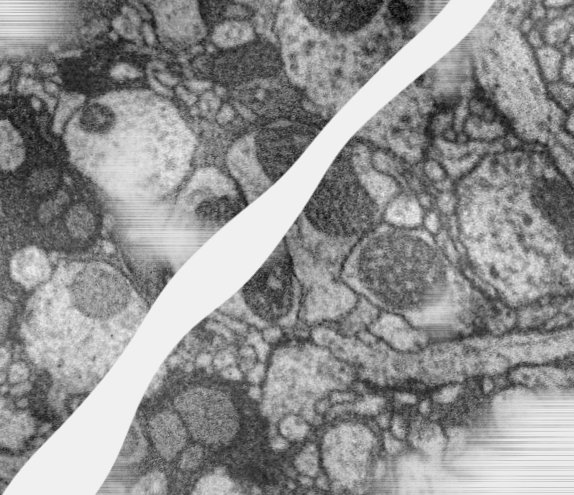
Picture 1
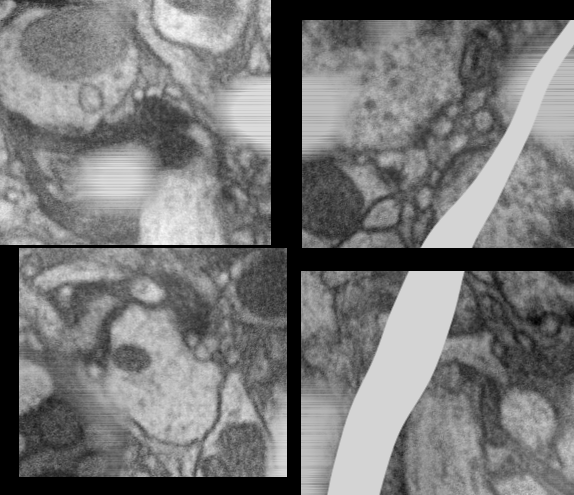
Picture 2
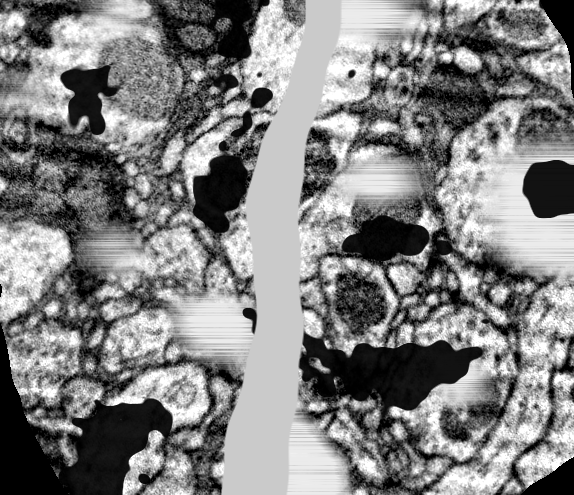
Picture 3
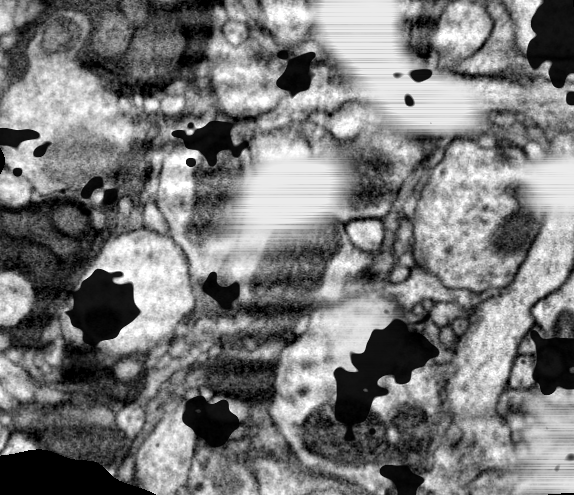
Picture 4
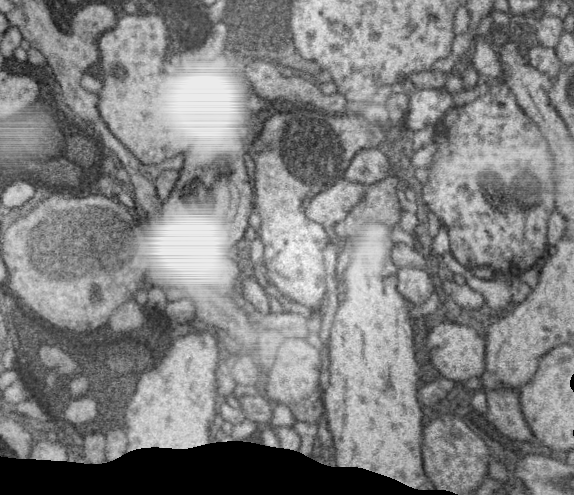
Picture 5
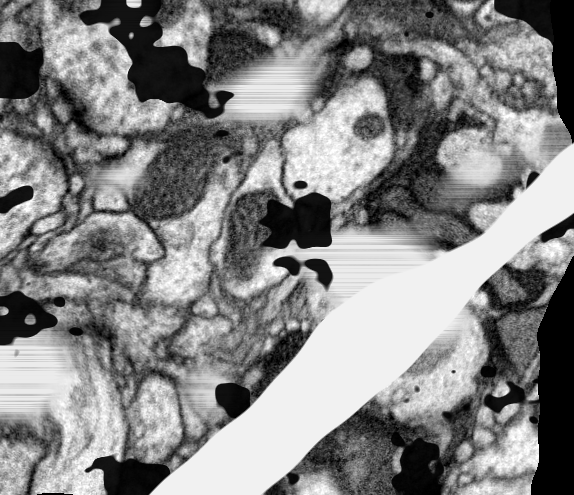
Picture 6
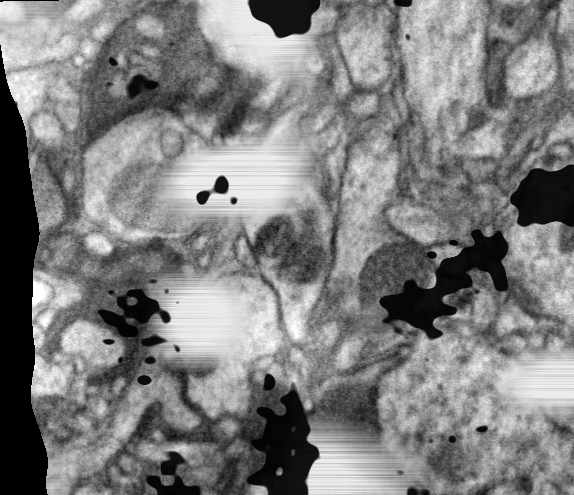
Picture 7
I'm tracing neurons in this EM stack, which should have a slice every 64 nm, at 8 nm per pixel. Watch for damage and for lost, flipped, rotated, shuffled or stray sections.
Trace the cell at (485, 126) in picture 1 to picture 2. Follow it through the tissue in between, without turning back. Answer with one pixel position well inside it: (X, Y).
(459, 142)

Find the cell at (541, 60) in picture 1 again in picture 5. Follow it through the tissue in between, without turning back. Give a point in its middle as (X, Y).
(548, 29)

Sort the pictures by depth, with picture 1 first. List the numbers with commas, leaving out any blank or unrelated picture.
1, 4, 3, 6, 2, 7, 5

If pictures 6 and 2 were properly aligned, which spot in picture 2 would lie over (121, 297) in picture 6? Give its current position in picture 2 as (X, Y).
(348, 331)

